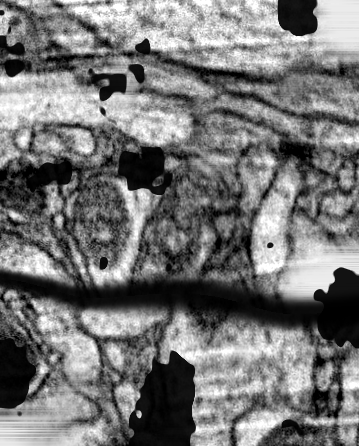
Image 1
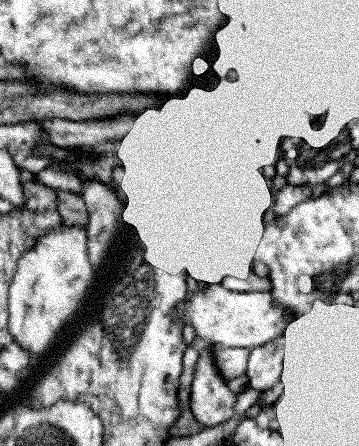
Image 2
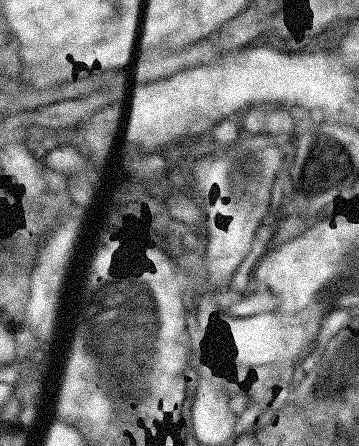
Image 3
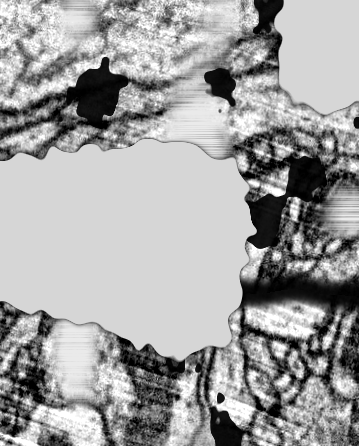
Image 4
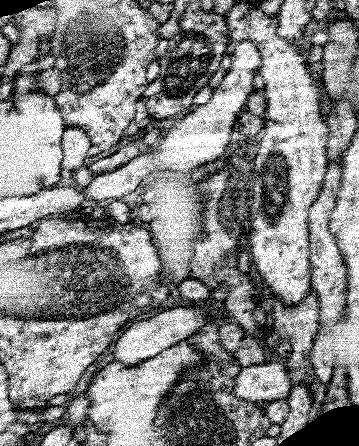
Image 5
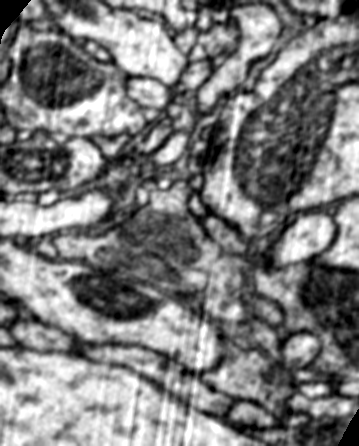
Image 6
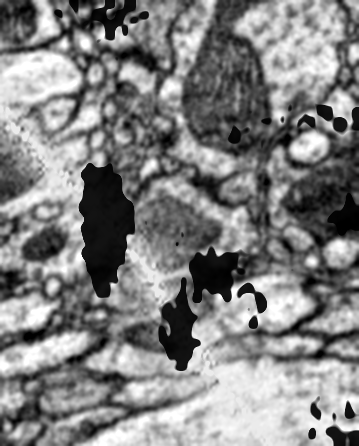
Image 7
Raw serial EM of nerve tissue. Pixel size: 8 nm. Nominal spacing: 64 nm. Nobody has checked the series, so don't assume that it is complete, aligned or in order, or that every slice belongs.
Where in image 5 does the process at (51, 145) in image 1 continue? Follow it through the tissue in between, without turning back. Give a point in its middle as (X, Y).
(256, 105)

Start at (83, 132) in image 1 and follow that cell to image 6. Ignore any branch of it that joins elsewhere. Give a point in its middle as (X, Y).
(159, 244)

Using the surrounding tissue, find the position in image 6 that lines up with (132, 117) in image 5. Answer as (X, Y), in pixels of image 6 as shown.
(102, 138)

